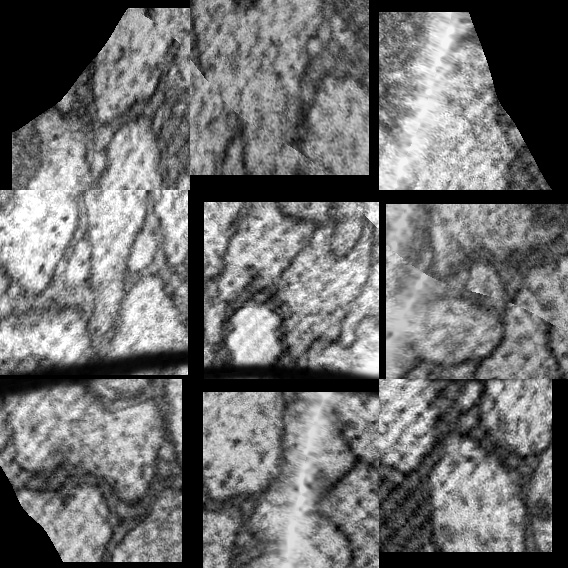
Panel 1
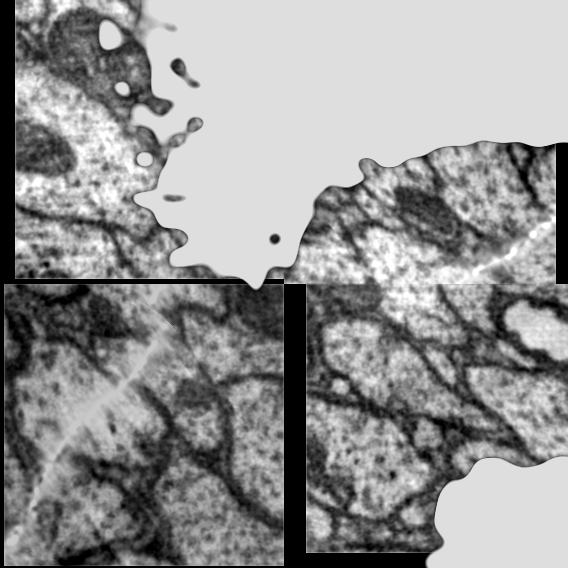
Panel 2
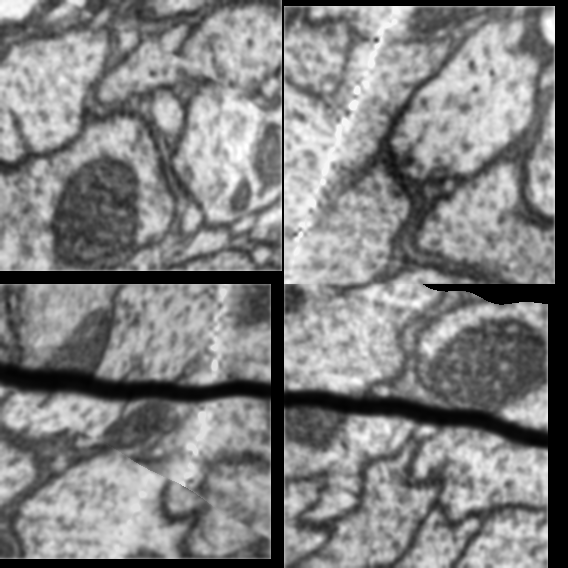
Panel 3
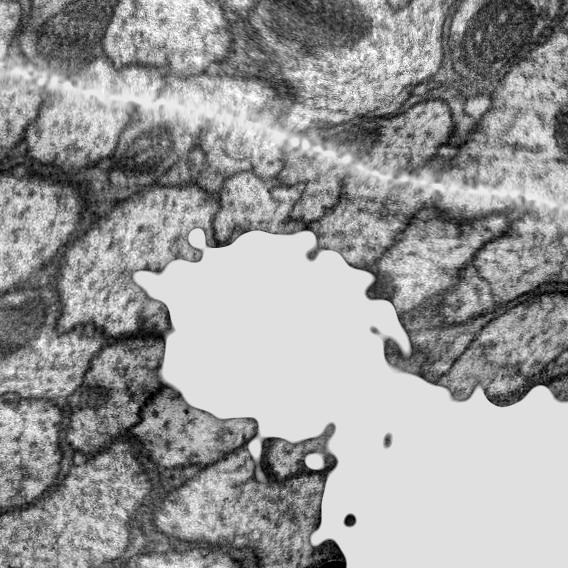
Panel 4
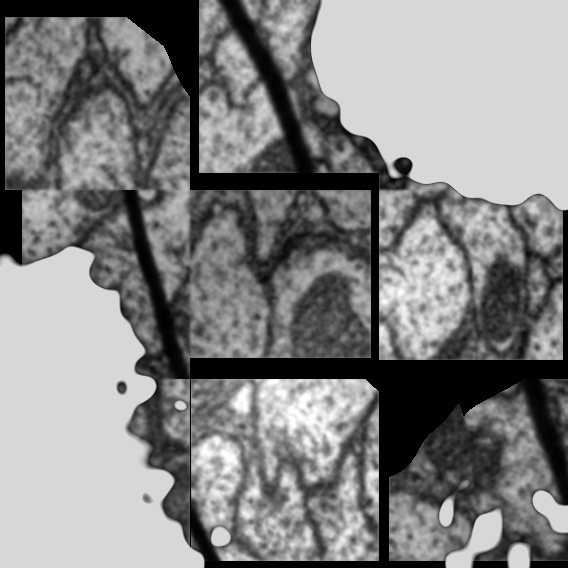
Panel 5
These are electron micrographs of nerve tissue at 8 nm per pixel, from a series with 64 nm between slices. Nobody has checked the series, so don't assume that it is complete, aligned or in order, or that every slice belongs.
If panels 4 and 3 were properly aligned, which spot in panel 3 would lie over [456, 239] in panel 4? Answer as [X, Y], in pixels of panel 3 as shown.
[456, 536]

